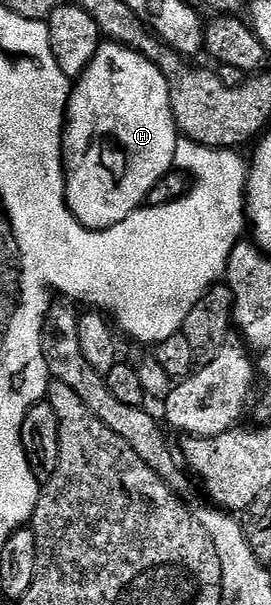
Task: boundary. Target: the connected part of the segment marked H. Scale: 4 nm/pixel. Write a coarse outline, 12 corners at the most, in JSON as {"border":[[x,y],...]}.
{"border":[[117,41],[76,78],[61,160],[110,229],[174,168],[163,71]]}

